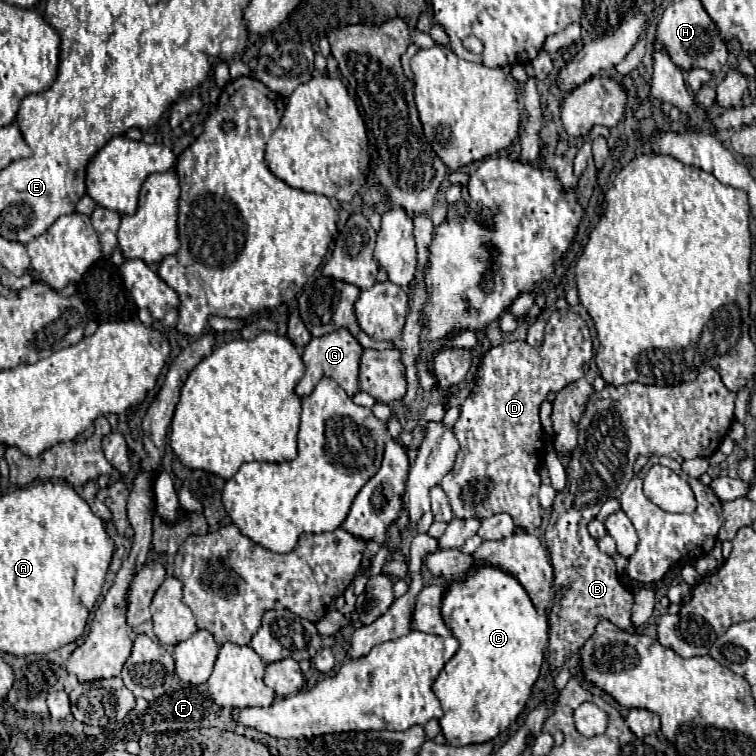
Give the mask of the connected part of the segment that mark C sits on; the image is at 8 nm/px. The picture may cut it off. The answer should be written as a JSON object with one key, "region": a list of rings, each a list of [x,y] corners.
{"region":[[[437,549],[433,553],[427,553],[423,563],[433,577],[451,581],[441,599],[441,617],[459,641],[459,651],[445,663],[443,671],[433,683],[433,691],[445,711],[445,715],[439,719],[441,731],[451,745],[471,745],[471,743],[491,741],[499,733],[507,731],[507,727],[523,711],[531,695],[531,687],[539,677],[543,665],[543,653],[547,647],[547,633],[549,633],[547,617],[537,613],[527,591],[513,575],[509,575],[499,567],[481,563],[469,553],[463,553],[459,549],[449,549],[449,551]]]}

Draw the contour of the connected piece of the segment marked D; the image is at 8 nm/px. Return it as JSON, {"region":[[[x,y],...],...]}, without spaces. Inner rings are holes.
{"region":[[[555,311],[545,327],[545,341],[541,347],[531,347],[527,341],[503,343],[487,351],[479,359],[475,389],[461,403],[461,413],[453,425],[453,433],[459,441],[459,453],[453,469],[443,477],[441,487],[451,501],[453,515],[459,519],[487,519],[495,513],[509,513],[517,527],[533,531],[541,525],[541,505],[537,501],[539,491],[539,463],[541,463],[541,423],[539,407],[547,399],[549,391],[561,391],[567,383],[573,383],[589,371],[593,357],[591,333],[587,323],[573,311]]]}

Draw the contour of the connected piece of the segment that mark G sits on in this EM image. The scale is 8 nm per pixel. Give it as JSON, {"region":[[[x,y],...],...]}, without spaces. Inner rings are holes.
{"region":[[[337,329],[329,335],[323,335],[323,337],[313,337],[305,351],[303,351],[303,363],[305,363],[305,375],[303,379],[297,383],[295,387],[295,393],[299,397],[307,397],[313,387],[319,383],[321,377],[331,377],[333,381],[337,381],[345,393],[349,397],[353,397],[357,391],[359,391],[359,359],[361,359],[361,353],[363,353],[363,347],[357,343],[357,339],[347,331],[347,329]]]}

